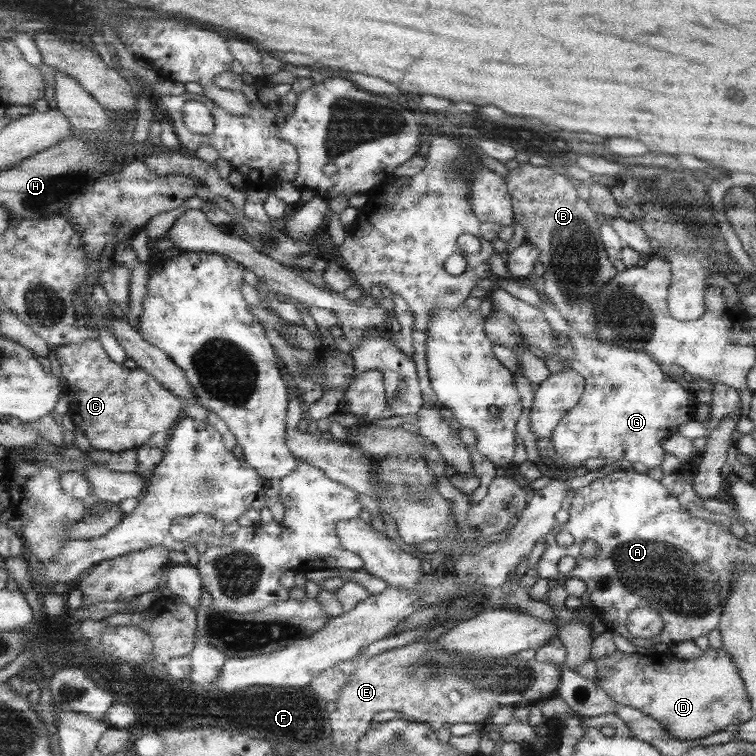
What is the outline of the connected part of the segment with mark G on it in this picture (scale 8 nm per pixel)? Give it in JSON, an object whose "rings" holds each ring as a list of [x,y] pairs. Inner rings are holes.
{"rings":[[[545,299],[542,300],[541,311],[551,328],[567,334],[572,345],[572,358],[565,360],[564,370],[573,370],[585,378],[585,389],[580,400],[559,420],[550,436],[556,450],[554,459],[564,459],[565,469],[568,470],[571,466],[584,464],[588,458],[608,458],[613,464],[625,458],[632,463],[642,462],[649,469],[661,466],[665,453],[663,442],[678,433],[680,426],[695,419],[697,402],[690,392],[679,380],[669,378],[652,356],[622,345],[602,342],[596,330],[588,334],[576,331]]]}

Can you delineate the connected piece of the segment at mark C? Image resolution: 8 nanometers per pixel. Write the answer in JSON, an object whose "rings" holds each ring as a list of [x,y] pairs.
{"rings":[[[99,339],[73,345],[62,345],[56,351],[67,380],[72,410],[69,416],[76,427],[86,433],[98,450],[124,452],[144,447],[146,442],[164,430],[171,432],[184,418],[184,401],[164,386],[146,369],[123,369],[104,350]]]}

